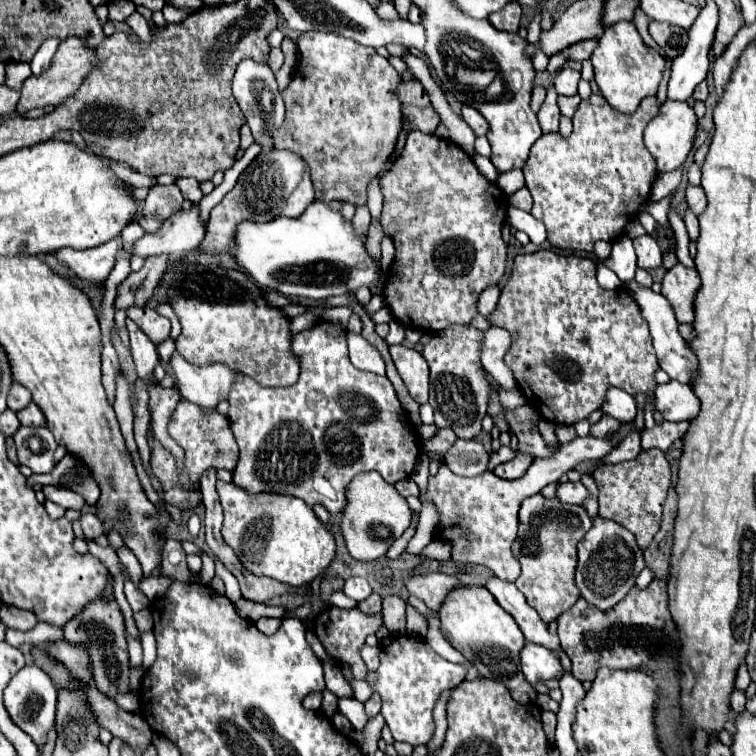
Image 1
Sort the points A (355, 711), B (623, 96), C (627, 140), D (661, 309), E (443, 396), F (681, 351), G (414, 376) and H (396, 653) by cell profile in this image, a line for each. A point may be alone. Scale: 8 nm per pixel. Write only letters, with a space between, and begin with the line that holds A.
A
B
C
D F
E
G
H

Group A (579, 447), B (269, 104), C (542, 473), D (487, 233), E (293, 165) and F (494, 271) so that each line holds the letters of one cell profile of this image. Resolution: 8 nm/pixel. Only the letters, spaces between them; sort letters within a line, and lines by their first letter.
A C
B
D F
E

